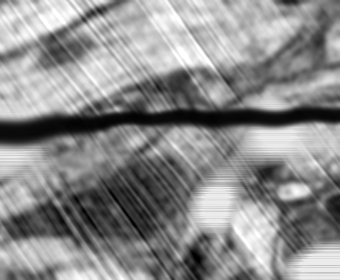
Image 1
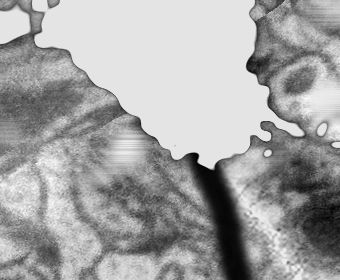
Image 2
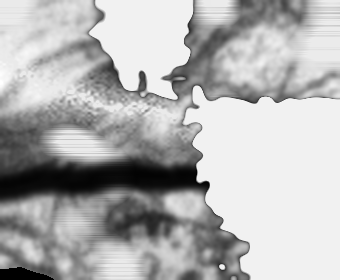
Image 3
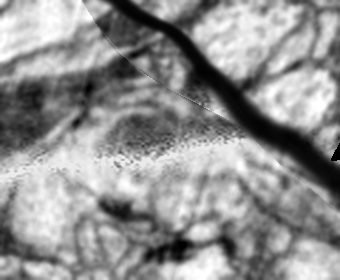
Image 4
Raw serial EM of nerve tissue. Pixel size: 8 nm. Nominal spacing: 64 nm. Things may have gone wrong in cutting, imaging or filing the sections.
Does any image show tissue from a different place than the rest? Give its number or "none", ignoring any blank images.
none

